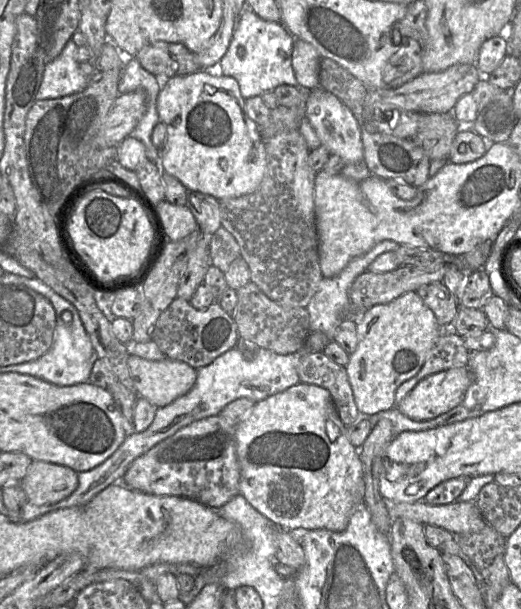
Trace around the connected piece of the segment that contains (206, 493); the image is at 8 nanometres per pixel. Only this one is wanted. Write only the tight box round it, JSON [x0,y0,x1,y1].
[121,415,240,510]

